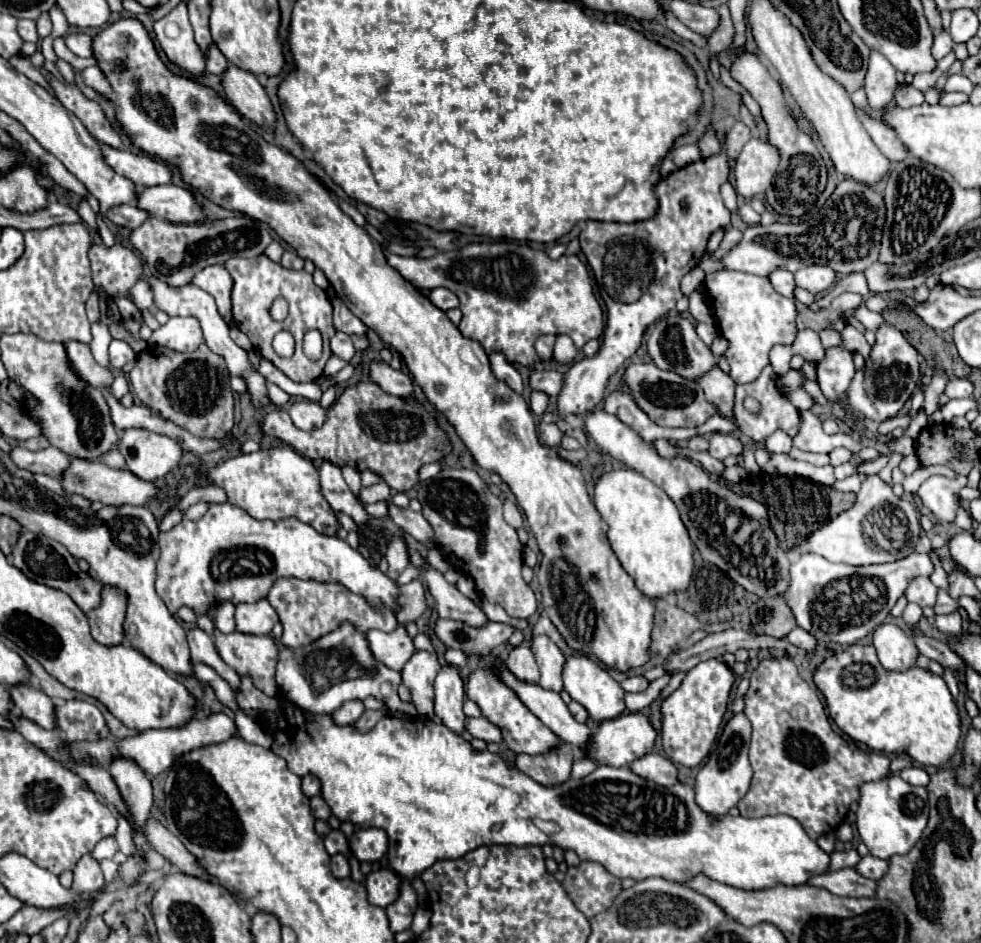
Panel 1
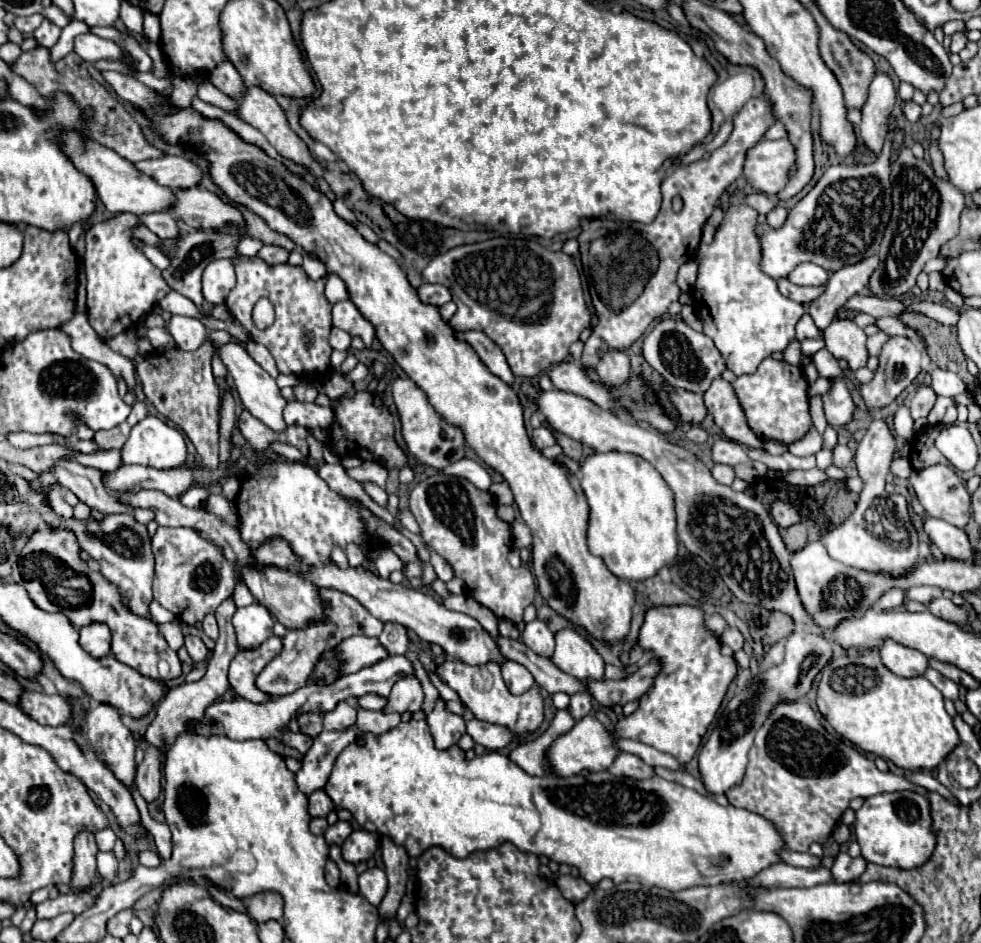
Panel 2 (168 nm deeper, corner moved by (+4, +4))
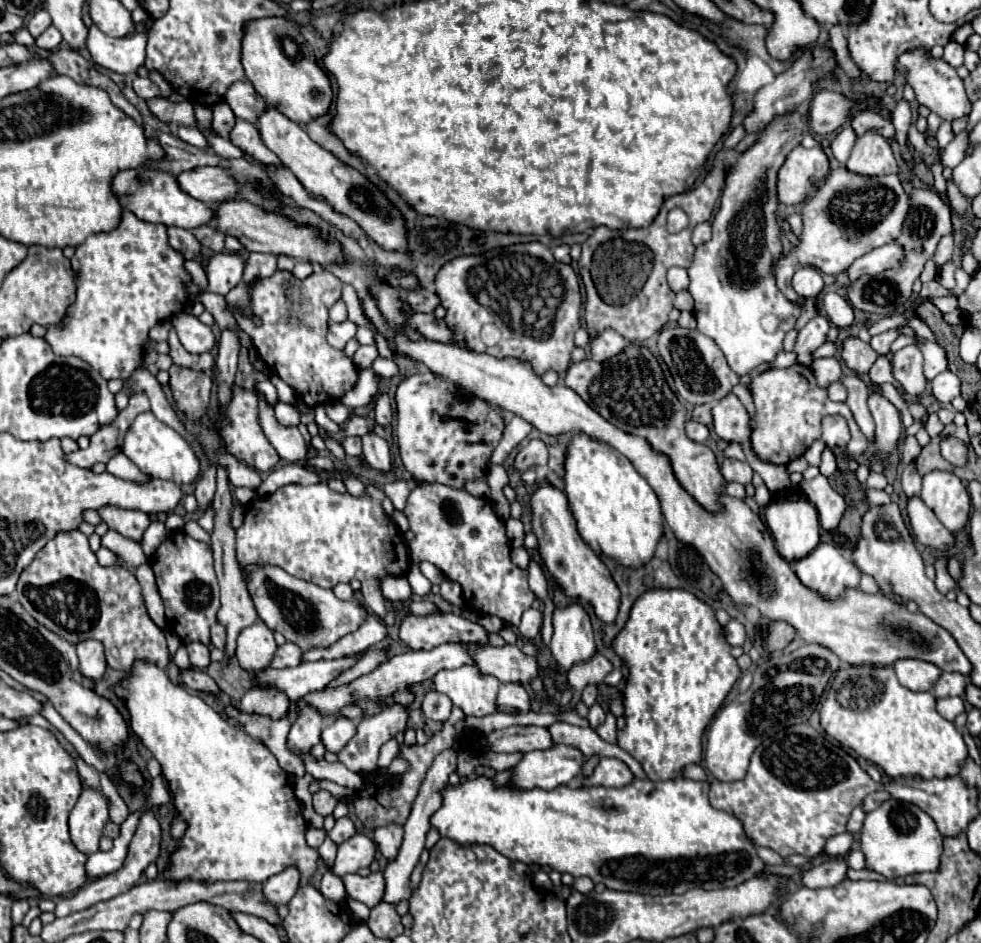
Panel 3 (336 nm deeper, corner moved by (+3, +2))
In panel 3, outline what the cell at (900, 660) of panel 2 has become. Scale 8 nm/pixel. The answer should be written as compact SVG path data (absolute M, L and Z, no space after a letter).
M901 659L893 665L899 683L911 691L933 691L935 681L941 677L941 669L933 663L919 659Z

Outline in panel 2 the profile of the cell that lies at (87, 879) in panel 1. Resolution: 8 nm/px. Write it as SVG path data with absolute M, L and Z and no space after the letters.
M80 833L74 841L74 867L72 867L72 879L68 885L60 885L60 893L72 893L72 891L84 891L92 885L92 879L96 875L96 855L98 847L94 843L92 833Z

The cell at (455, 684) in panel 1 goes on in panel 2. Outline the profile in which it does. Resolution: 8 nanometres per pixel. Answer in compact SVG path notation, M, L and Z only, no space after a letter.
M436 699L436 705L432 713L426 717L426 721L430 725L430 731L434 735L434 743L438 749L446 749L448 745L458 743L458 739L466 733L464 717L450 713L446 709L444 699Z

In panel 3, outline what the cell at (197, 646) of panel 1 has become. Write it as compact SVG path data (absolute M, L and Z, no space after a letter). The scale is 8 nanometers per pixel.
M189 643L187 651L189 651L189 657L191 657L191 667L207 669L211 659L209 659L209 649L203 643Z

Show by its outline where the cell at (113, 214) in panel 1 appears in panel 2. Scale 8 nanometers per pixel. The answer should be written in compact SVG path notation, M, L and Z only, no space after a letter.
M158 211L158 213L144 213L138 215L138 221L144 223L152 233L156 233L160 239L172 239L178 233L176 217L172 217L170 211Z

